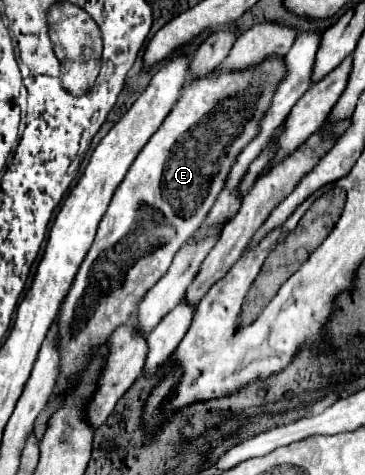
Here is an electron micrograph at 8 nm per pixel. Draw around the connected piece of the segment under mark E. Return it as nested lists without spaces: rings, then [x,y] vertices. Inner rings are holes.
[[[272,55],[272,57],[266,57],[262,63],[252,65],[252,67],[248,67],[248,69],[218,71],[218,67],[216,67],[216,69],[208,71],[206,75],[202,75],[202,77],[198,77],[198,79],[186,83],[186,87],[182,89],[182,95],[180,95],[178,103],[174,105],[174,109],[170,111],[170,115],[164,119],[162,127],[160,127],[160,129],[150,137],[150,143],[148,143],[148,145],[138,153],[138,159],[132,163],[132,167],[130,167],[130,171],[126,173],[124,181],[122,181],[120,187],[116,189],[116,193],[114,193],[114,197],[112,197],[112,203],[110,203],[106,215],[102,217],[102,221],[100,221],[100,225],[98,225],[96,239],[94,239],[94,243],[92,243],[92,247],[90,247],[86,259],[82,261],[82,265],[80,265],[80,269],[78,269],[78,273],[76,273],[76,279],[74,279],[74,283],[72,283],[72,287],[70,287],[70,291],[68,291],[68,295],[66,295],[66,299],[64,299],[64,307],[60,309],[62,377],[58,377],[58,389],[60,389],[58,393],[64,395],[64,391],[66,391],[70,385],[74,385],[74,379],[76,379],[76,375],[82,371],[82,367],[86,365],[86,359],[90,359],[92,349],[94,349],[98,343],[104,343],[106,337],[110,337],[110,333],[112,333],[116,327],[120,327],[122,323],[126,323],[126,319],[130,319],[130,315],[134,315],[138,297],[142,297],[150,287],[154,287],[154,285],[162,279],[162,275],[168,271],[168,267],[170,267],[170,263],[172,263],[176,251],[178,251],[178,249],[180,249],[180,247],[182,247],[182,245],[184,245],[184,243],[186,243],[186,241],[196,233],[196,229],[204,223],[204,219],[206,219],[206,215],[210,213],[214,201],[218,199],[220,191],[224,189],[226,177],[228,177],[232,165],[236,163],[238,155],[240,155],[242,149],[244,149],[244,147],[246,147],[246,145],[248,145],[248,143],[250,143],[250,141],[260,133],[260,123],[262,123],[264,115],[268,113],[270,103],[272,103],[272,97],[274,97],[274,91],[278,89],[278,85],[282,83],[284,77],[286,77],[286,63],[284,63],[284,57],[280,57],[280,55]]]

